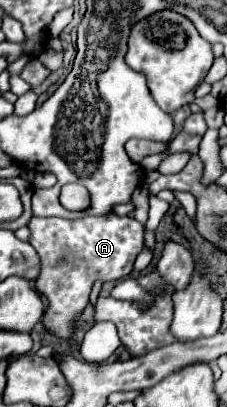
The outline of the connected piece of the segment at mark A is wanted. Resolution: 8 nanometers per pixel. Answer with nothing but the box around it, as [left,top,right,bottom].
[29,214,143,340]

